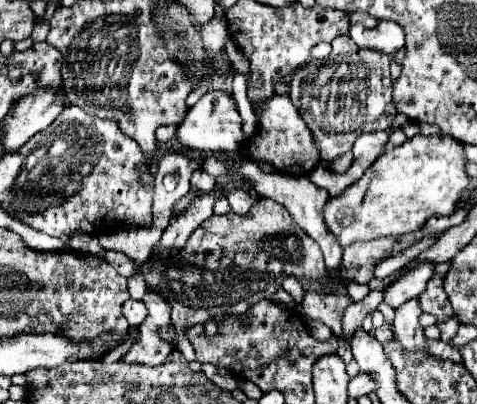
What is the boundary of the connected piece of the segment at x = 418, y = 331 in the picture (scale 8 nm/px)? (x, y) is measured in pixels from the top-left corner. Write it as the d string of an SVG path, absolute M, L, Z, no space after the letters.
M409 299L395 309L395 321L393 321L395 339L401 343L401 347L407 353L409 351L423 351L423 353L427 351L423 327L419 325L421 313L423 311L419 305L419 299Z

